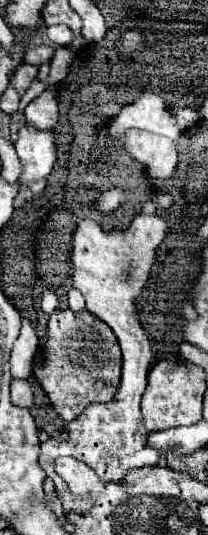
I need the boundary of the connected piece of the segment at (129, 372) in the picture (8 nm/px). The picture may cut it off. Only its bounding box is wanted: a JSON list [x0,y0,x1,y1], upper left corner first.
[39,214,167,512]

